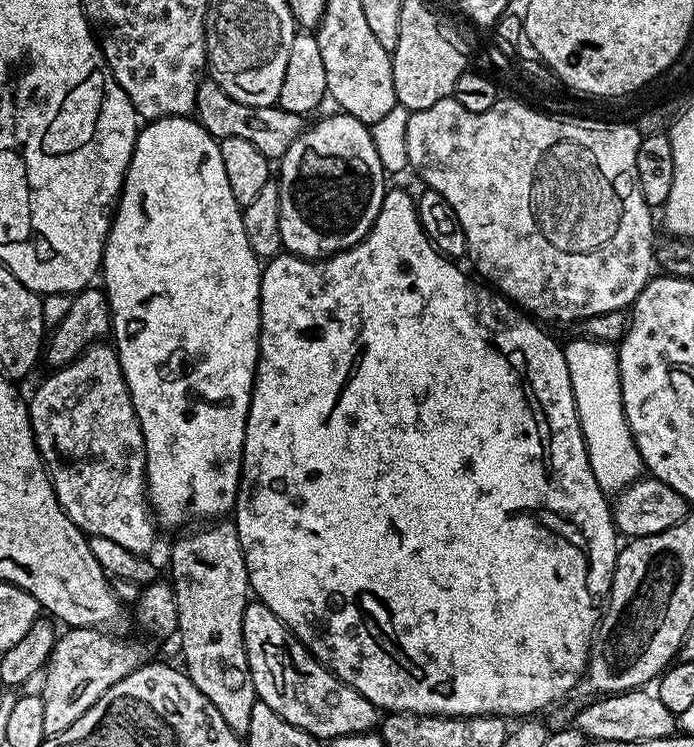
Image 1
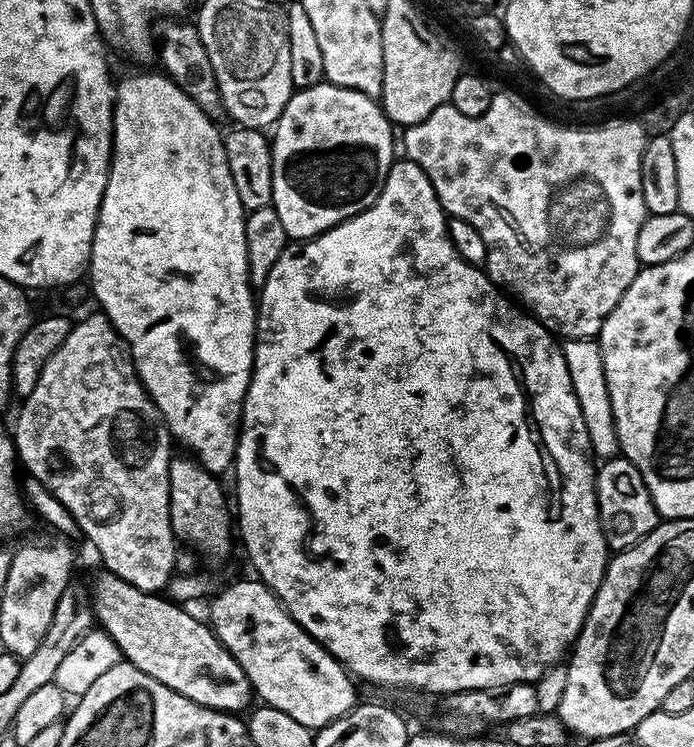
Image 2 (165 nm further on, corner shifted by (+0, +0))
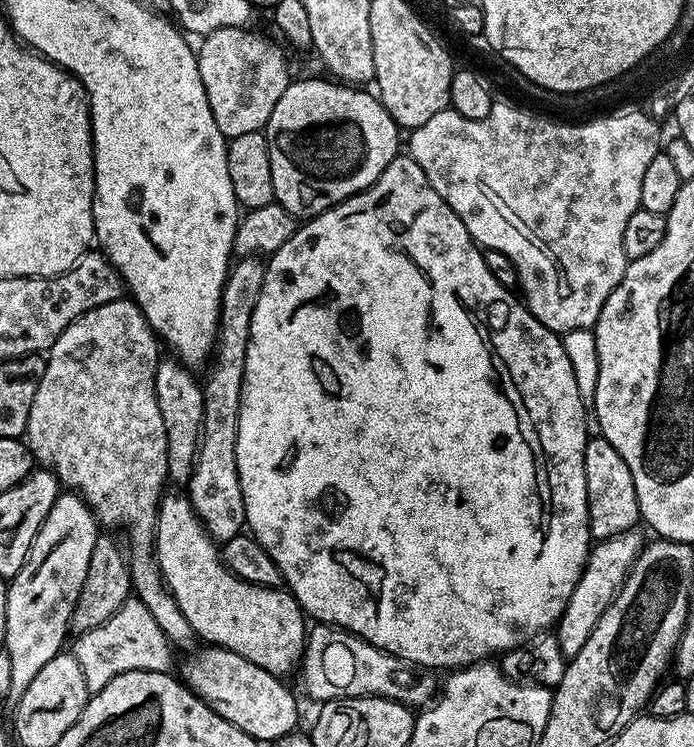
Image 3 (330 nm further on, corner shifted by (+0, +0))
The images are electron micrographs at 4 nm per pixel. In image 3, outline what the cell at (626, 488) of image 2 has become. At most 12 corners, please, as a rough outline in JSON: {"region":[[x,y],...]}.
{"region":[[603,436],[586,446],[593,541],[641,523],[634,474]]}

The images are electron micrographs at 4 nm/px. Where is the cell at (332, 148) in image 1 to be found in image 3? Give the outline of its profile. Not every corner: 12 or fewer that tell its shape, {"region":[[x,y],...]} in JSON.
{"region":[[293,79],[266,125],[275,203],[317,216],[402,148],[371,91]]}

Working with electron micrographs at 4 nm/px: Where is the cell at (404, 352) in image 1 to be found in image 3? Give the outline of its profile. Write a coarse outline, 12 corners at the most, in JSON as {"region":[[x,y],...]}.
{"region":[[411,155],[267,257],[247,531],[305,617],[525,647],[563,339]]}

